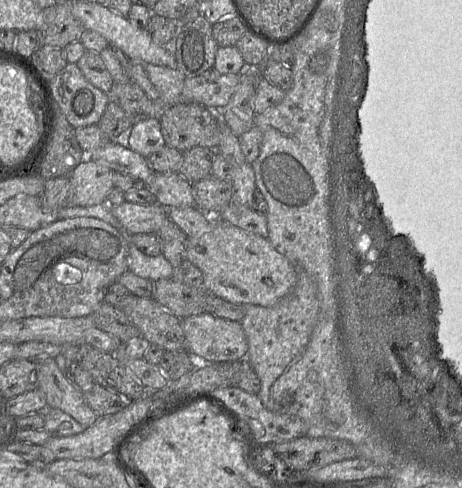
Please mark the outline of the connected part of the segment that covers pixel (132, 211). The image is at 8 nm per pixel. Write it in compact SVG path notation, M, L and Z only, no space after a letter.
M124 201L120 205L111 206L116 219L131 233L154 233L162 226L166 218L169 218L168 209L155 203L141 205Z

